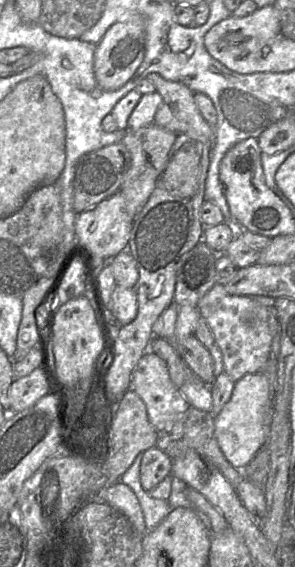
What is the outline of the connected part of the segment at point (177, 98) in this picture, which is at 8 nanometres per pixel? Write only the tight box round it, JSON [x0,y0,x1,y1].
[146,73,215,148]

